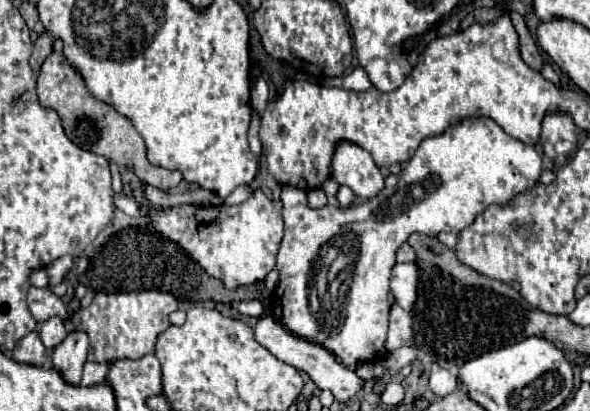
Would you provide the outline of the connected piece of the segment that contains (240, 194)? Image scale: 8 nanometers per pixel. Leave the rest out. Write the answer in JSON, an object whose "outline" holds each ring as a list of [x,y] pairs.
{"outline":[[[241,185],[241,187],[237,187],[237,189],[235,189],[227,199],[225,199],[225,205],[237,205],[237,203],[249,199],[251,193],[253,193],[253,191],[251,191],[249,185]]]}

